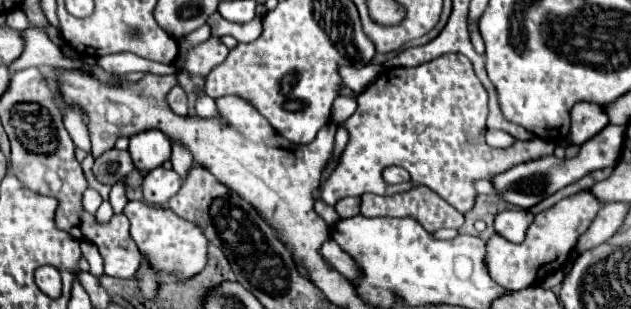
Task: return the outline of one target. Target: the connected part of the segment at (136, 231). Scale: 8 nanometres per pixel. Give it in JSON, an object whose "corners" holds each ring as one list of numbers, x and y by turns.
{"corners":[[128,202,124,214,130,220,130,234,134,242,154,268,178,272,180,276,192,276,204,268,208,240,196,224,170,212,170,208,152,208,146,206,146,202]]}

